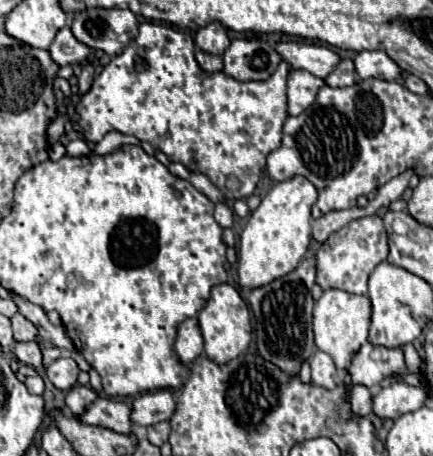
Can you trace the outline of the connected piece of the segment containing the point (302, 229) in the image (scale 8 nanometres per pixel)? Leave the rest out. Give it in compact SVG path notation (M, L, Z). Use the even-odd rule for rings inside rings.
M301 175L275 183L261 205L249 215L249 221L239 239L239 283L255 289L271 283L277 277L291 273L303 259L311 241L311 207L317 201L317 189Z

